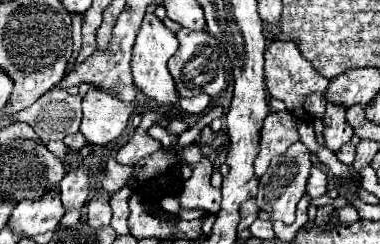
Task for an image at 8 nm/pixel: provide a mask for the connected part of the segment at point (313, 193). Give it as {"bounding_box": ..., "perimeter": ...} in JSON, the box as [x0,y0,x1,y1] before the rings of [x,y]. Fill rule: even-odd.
{"bounding_box":[307,166,327,198],"perimeter":[[[317,166],[311,168],[311,176],[307,180],[307,194],[311,198],[319,198],[327,192],[327,174],[323,170],[319,170]]]}

